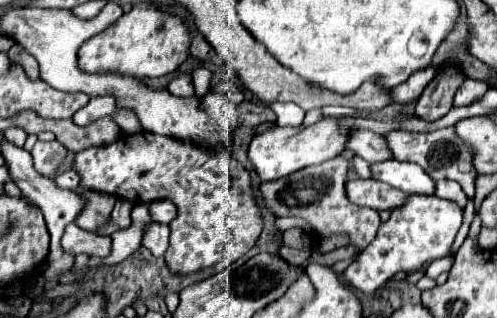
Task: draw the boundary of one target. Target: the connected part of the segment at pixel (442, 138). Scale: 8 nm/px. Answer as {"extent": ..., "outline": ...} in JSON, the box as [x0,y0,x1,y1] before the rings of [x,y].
{"extent":[386,126,478,198],"outline":[[[454,126],[434,130],[434,132],[422,132],[422,134],[396,130],[396,132],[390,132],[386,136],[386,140],[388,140],[388,146],[396,160],[418,164],[432,180],[442,180],[442,178],[456,180],[462,186],[462,190],[466,192],[466,196],[474,198],[474,182],[476,182],[478,172],[470,164],[470,148],[466,148],[466,144],[462,144],[462,140],[458,140]]]}

